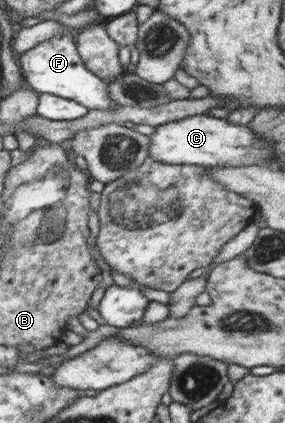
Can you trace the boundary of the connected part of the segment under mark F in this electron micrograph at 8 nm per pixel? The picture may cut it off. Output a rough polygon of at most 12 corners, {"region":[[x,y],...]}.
{"region":[[76,29],[21,54],[27,86],[89,110],[121,107],[78,50]]}

